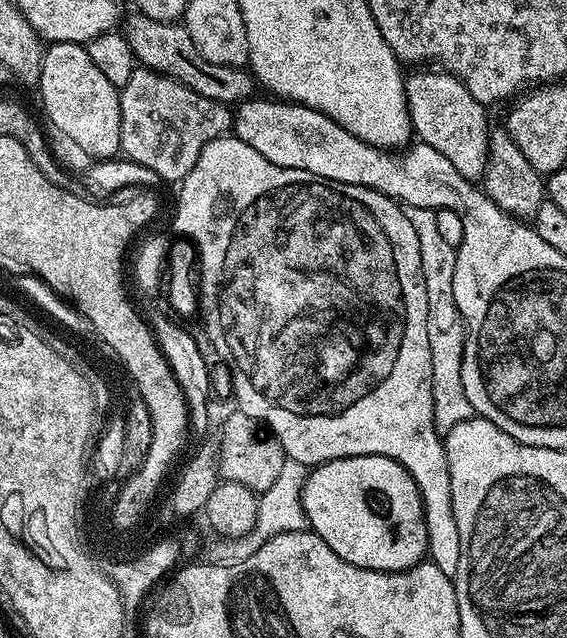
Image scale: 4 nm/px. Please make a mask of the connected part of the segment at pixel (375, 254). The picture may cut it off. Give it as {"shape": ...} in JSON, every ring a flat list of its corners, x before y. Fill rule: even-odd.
{"shape":[[226,133,220,139,213,139,199,153,195,165,191,169,189,176,180,184,181,196,177,199,177,216,173,219,173,227,179,231,182,236,188,237,196,244,196,250,199,252,199,315,205,318,205,335,213,342,213,347,217,350,216,358,225,363,231,369,233,374,233,399,238,403,240,414,249,415,258,424,266,423,268,430,274,439,281,443,281,448,285,450,286,456,300,463,304,463,306,468,316,468,318,463,336,463,347,457,359,457,360,455,382,455,392,462,403,465,406,476,412,479,413,486,419,489,421,502,423,504,423,518,427,525,427,552,428,562,439,565,443,573,450,577,456,576,459,569,459,525,455,525,455,509,451,501,451,473,447,465,447,453,442,436,437,430,433,420,433,394,431,393,431,345,427,345,427,285,423,281,423,269,419,261,419,237,415,237,415,228,411,221,407,221,402,204,396,199,388,199,383,193,373,190,371,187,360,187,359,185,347,185,339,181,327,181,323,177,315,177,303,169,287,169,267,161,263,153,255,153,251,145,247,145,241,139]]}

